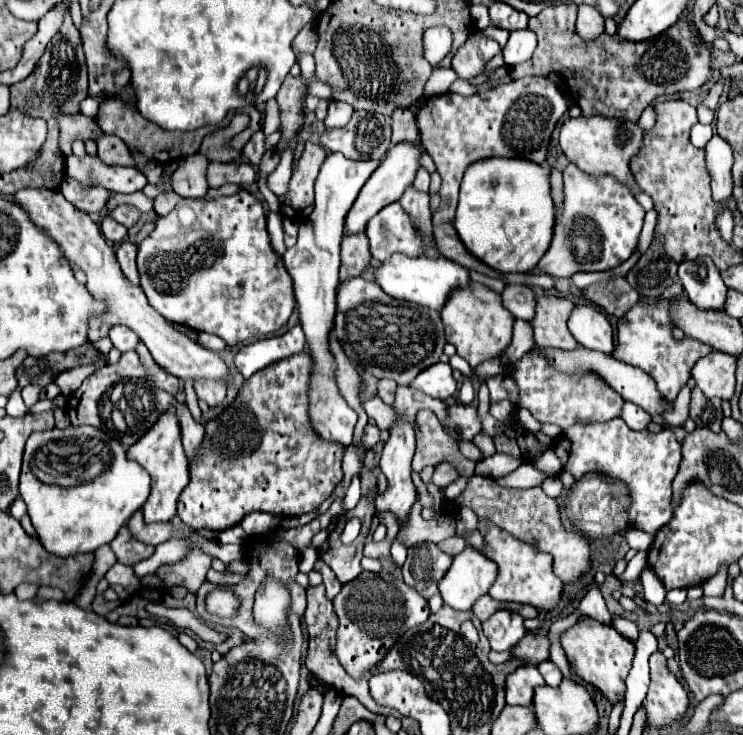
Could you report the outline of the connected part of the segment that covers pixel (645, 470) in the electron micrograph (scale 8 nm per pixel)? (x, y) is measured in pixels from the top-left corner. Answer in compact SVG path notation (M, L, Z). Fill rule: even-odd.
M620 417L606 423L578 423L574 427L562 429L562 433L552 443L564 469L568 469L574 479L580 479L588 471L598 471L620 479L628 485L632 495L632 505L628 507L630 525L654 535L662 525L672 519L672 481L680 467L680 443L670 427L658 433L634 431Z

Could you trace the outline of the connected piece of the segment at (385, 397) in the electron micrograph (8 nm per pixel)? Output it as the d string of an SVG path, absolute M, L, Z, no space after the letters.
M380 379L378 381L378 397L386 403L386 405L392 405L394 401L394 391L396 391L396 383L390 381L390 379Z

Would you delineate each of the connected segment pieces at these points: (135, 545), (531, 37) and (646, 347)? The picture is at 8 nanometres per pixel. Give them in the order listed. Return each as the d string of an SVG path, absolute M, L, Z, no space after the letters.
M126 525L120 529L120 533L116 535L116 539L110 543L110 547L116 553L118 563L122 563L122 565L136 565L138 561L148 559L154 553L154 547L136 541L130 535L130 531L128 531Z
M522 29L522 31L512 31L508 37L508 43L504 47L504 63L508 67L518 65L526 59L532 57L536 49L536 35L530 29Z
M662 299L654 305L646 305L646 303L638 301L624 317L620 317L618 345L612 353L616 359L646 371L656 381L660 395L668 401L674 401L680 387L686 385L686 381L690 379L690 367L694 367L694 363L698 359L702 359L706 353L712 351L712 347L708 347L696 339L690 339L690 337L676 341L672 337L674 329L676 329L676 325L672 321L672 301L670 299Z

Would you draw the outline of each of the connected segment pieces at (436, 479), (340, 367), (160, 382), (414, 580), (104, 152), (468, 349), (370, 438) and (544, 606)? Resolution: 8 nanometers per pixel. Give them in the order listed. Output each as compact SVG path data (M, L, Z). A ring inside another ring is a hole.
M440 463L440 465L436 465L436 471L434 471L434 475L432 475L432 483L434 483L434 485L446 487L446 485L450 485L450 483L456 481L456 479L458 479L458 471L454 469L454 465L450 465L450 463Z
M330 331L328 341L330 341L330 351L334 355L334 361L336 361L336 381L338 381L338 389L344 395L344 399L354 407L354 410L359 410L361 407L359 393L360 375L358 375L356 367L344 355L342 347L338 345L334 331Z
M138 345L138 355L146 367L146 373L152 377L154 385L162 391L176 391L178 393L178 379L174 375L170 375L168 371L164 371L162 367L158 367L158 363L154 363L150 351L146 349L146 345Z
M420 543L408 549L408 559L402 567L404 583L414 587L422 597L438 593L438 581L444 577L452 557L442 553L434 543Z
M105 134L98 140L97 155L106 165L134 165L126 143L115 135Z
M470 281L468 287L460 287L450 293L442 307L442 323L448 343L458 349L458 355L464 357L472 369L482 361L500 355L512 341L514 317L508 309L504 309L502 299L494 289L476 281Z
M368 423L366 429L364 429L364 435L362 435L362 439L360 439L362 447L364 447L364 449L372 449L372 447L378 443L378 439L380 439L380 431L378 431L378 427Z
M488 519L478 521L478 531L484 537L484 547L480 549L482 555L492 559L498 565L498 577L494 587L490 587L490 597L498 601L516 601L534 605L540 611L554 609L560 601L562 581L552 573L552 557L520 539L514 539L508 531L502 531L498 525L492 525Z

